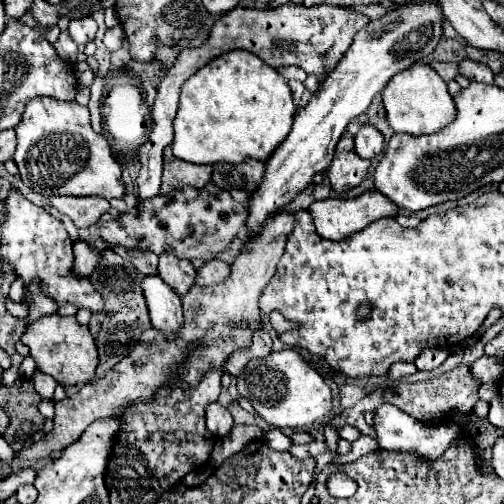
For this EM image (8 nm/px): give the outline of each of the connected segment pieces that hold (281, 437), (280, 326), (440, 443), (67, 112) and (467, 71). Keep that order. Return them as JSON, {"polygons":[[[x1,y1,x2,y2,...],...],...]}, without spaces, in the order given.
{"polygons":[[[268,430,268,432,262,436,262,440,264,440,270,448,274,448,274,450,288,450,288,448,292,446,290,438,288,438,286,434,282,434,280,430]],[[272,312,272,314,270,314,270,324,272,324,272,328,274,328,276,334,280,334,280,332,288,332,290,328,298,328,296,322,286,320,286,318,280,316,278,312]],[[380,404,374,410,374,422,372,428,376,432,376,440,380,444,380,448,384,450,394,450,394,452,416,452,424,458,440,458,444,454,444,450,448,448,448,444,460,436,460,426,458,424,440,424,436,428,428,428,424,424,420,424,418,420,414,420,412,416,408,416,406,412,402,412,400,408,392,406,392,404]],[[48,96,28,102,22,120,16,126,14,162,24,184,42,196,102,196,106,200,124,196,122,168,112,156,108,140,92,130,88,108,80,106,78,102,58,102]],[[462,60,460,64,460,74,468,80,474,82,484,82,484,84,494,84,494,74,486,64,474,62,474,60]]]}

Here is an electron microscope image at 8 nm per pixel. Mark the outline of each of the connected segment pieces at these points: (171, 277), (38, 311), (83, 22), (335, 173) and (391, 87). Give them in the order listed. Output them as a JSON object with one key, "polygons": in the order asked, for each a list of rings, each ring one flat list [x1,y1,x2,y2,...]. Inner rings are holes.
{"polygons":[[[162,254,160,262,158,262,158,276,166,284,170,284,180,296,184,296,188,292,188,288,194,286,196,270,194,270,192,262,188,262,188,260,180,260,172,254]],[[32,280,26,288,24,288,24,304,28,306,28,320,36,320,44,314,54,314,58,310,58,304,54,298,50,298,48,294,42,292,40,288,40,280]],[[86,16,86,18,80,18,80,20,70,20,70,26,68,26,68,32,78,46,84,46,90,40,94,40,96,30,98,30,98,26,96,26,92,16]],[[344,134,336,146,334,160,326,172,332,190,346,192,346,190,358,186,364,180,368,166,370,166,370,160,364,160,364,158,356,156,356,152,354,152,354,138]],[[412,64,412,68,406,68,404,72,396,74,382,92,384,108,388,124,394,132,406,132,412,136,420,134,434,134,446,124,450,124,456,118,454,100,448,94,446,82,436,74,436,70,428,64]]]}

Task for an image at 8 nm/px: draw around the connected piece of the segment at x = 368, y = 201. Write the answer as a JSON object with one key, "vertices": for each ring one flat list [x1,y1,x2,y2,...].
{"vertices":[[368,190,364,194,360,194,358,198,350,198,350,200,318,200,310,206,310,214,314,218,316,230,322,238,328,240,342,240,362,228,366,228,368,224,372,224,374,220,380,218,388,218,388,216,396,216,398,214,398,206,392,204,392,200,388,200,386,196,382,196,378,190]]}

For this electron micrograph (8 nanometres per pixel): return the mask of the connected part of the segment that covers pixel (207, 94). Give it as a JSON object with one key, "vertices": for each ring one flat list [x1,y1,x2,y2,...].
{"vertices":[[244,50,226,52,224,56,218,56,216,60,202,66,182,86,180,108,174,120,174,142,172,142,174,156,192,164,216,164,216,162,238,164,246,156,266,160,270,152,288,136,294,112,296,106,292,102,290,86,284,80,284,76,278,74,276,68,268,66,264,60]]}

